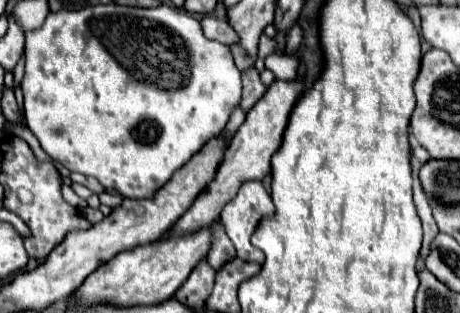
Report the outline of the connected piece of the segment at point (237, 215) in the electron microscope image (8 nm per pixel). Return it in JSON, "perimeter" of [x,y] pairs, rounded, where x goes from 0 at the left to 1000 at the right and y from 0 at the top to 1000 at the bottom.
{"perimeter":[[[539,578],[535,591],[526,591],[517,623],[487,655],[478,700],[491,725],[496,757],[513,789],[517,821],[557,840],[574,834],[574,808],[543,776],[543,757],[561,706],[574,687],[591,681],[596,681],[591,636],[565,578]]]}

